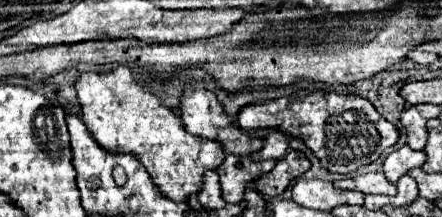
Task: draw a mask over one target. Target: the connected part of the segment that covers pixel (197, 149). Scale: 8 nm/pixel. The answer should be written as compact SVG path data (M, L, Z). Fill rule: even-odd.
M128 63L108 73L82 73L74 87L82 105L84 123L92 129L98 145L108 151L136 155L160 191L174 201L186 201L190 193L198 193L204 171L216 169L220 161L224 161L220 141L188 133L180 115L166 107L148 85L134 79L134 71Z

